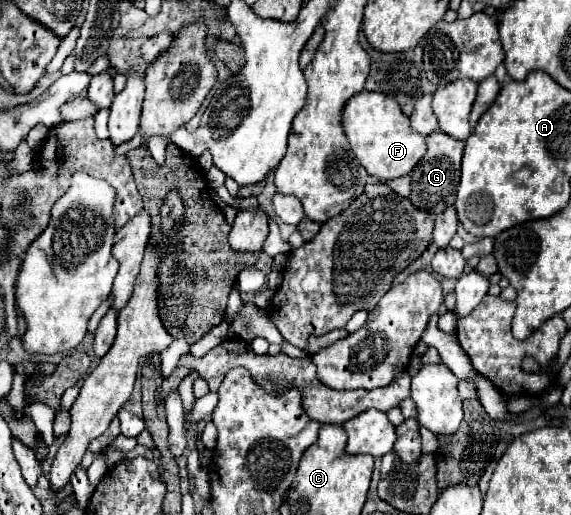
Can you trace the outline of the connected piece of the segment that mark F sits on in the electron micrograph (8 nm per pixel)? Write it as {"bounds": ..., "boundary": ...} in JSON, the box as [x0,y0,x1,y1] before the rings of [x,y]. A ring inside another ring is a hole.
{"bounds":[341,90,427,182],"boundary":[[[363,90],[355,98],[351,98],[351,102],[347,102],[343,110],[341,122],[351,142],[351,150],[357,154],[361,166],[367,170],[369,176],[381,182],[409,174],[427,150],[425,138],[413,132],[409,118],[401,112],[399,104],[393,98],[379,92]]]}

